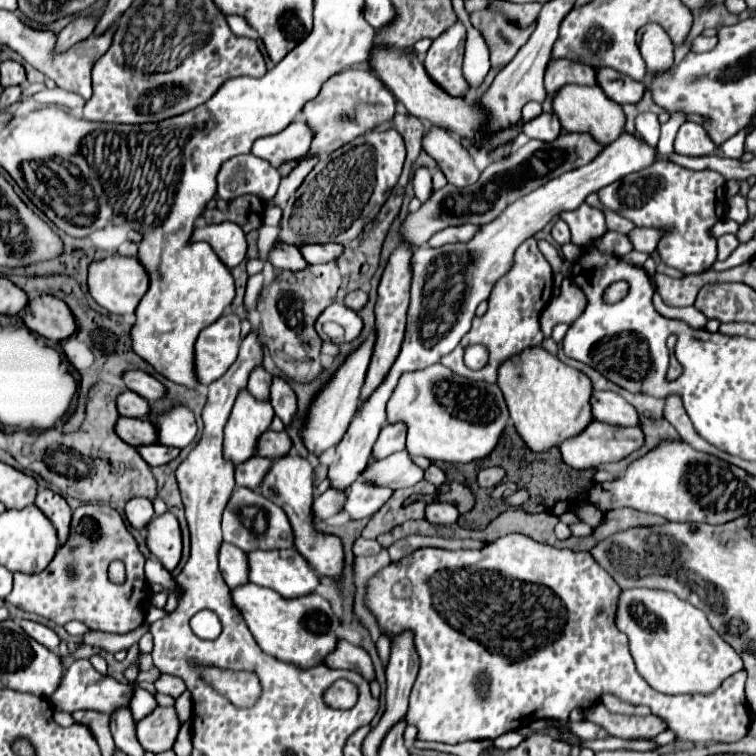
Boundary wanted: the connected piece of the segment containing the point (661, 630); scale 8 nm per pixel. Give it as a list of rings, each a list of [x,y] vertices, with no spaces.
[[[649,588],[621,590],[615,626],[629,638],[629,650],[637,664],[637,672],[657,692],[709,694],[717,690],[725,678],[743,670],[739,654],[711,628],[705,612],[677,598],[673,592]]]

